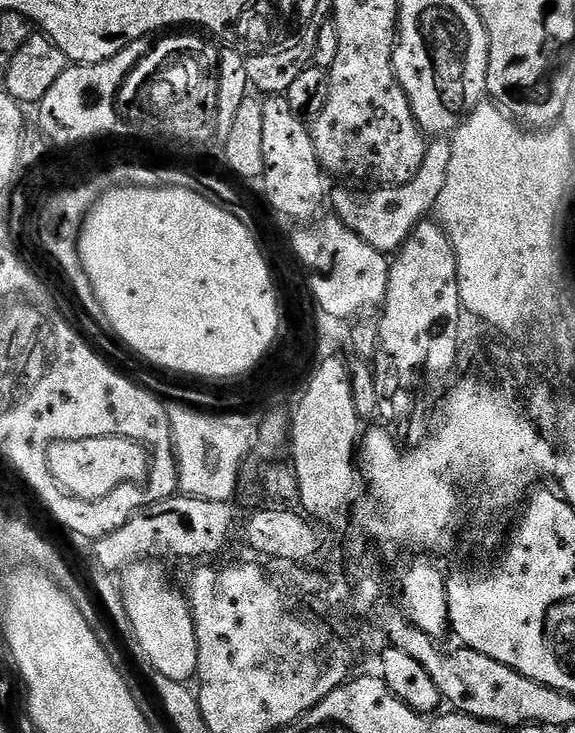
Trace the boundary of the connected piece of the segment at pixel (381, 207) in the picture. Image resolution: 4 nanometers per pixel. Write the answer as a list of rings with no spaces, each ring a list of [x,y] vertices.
[[[448,138],[433,139],[431,143],[429,143],[427,147],[425,147],[424,149],[424,161],[422,162],[422,166],[418,170],[418,174],[410,182],[406,182],[405,184],[394,184],[391,186],[376,186],[376,187],[373,187],[371,190],[364,190],[368,192],[351,192],[351,190],[348,189],[351,187],[340,186],[344,188],[338,189],[337,192],[333,194],[333,196],[332,196],[332,193],[330,196],[330,208],[332,204],[333,210],[336,211],[336,212],[333,212],[335,219],[341,220],[341,222],[345,226],[347,226],[347,228],[349,228],[350,230],[354,230],[354,234],[358,234],[358,238],[364,239],[367,244],[369,244],[370,246],[374,248],[374,250],[378,250],[382,252],[383,254],[395,254],[399,252],[400,247],[404,245],[404,243],[406,242],[406,238],[409,236],[409,234],[411,234],[411,232],[414,231],[414,229],[416,229],[417,226],[419,226],[419,224],[425,219],[425,217],[427,217],[424,215],[426,215],[427,212],[429,215],[429,213],[431,213],[433,209],[435,209],[436,199],[438,198],[438,194],[442,194],[442,186],[446,186],[446,170],[450,170],[450,150],[451,149],[452,149],[451,139],[448,139]]]

